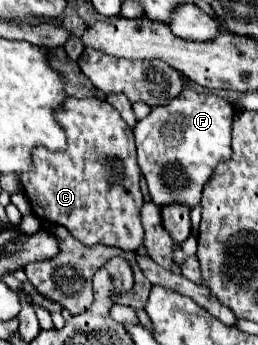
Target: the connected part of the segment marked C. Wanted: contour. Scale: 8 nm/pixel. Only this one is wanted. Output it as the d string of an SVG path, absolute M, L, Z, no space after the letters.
M67 98L59 112L59 122L67 132L67 150L63 154L47 152L47 148L35 148L35 168L27 176L19 176L25 196L31 200L33 214L39 220L49 220L53 224L65 226L79 242L107 244L121 250L137 250L143 246L143 226L141 226L141 206L143 196L139 188L139 166L135 156L133 130L125 124L121 114L113 110L107 100L101 98Z

